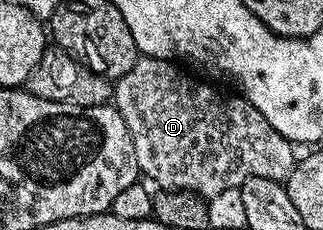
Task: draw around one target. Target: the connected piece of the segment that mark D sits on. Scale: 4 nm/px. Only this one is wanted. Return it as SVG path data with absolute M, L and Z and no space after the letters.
M146 55L137 57L130 73L126 73L120 79L115 80L114 106L119 111L122 121L126 121L126 129L130 129L130 141L134 141L134 157L140 166L140 175L145 180L153 179L157 183L155 185L157 188L165 191L191 191L193 195L198 195L205 201L214 198L218 193L226 193L226 189L240 188L250 177L266 177L275 183L284 183L298 162L297 148L294 144L286 137L282 137L282 133L278 133L278 129L274 129L274 125L270 125L270 121L266 121L266 117L262 117L262 113L258 113L258 109L247 99L239 94L236 94L237 96L223 95L222 92L215 91L210 84L199 83L198 80L183 75L179 69L181 70L175 62L167 59L155 59Z

